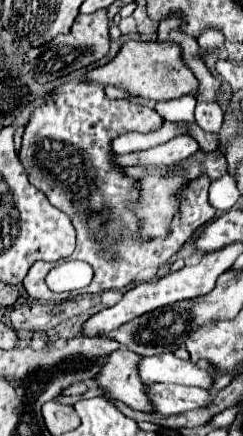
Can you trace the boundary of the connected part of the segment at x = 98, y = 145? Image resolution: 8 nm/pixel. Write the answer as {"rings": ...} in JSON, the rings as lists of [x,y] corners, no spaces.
{"rings":[[[70,81],[70,83],[54,89],[54,99],[50,99],[46,105],[42,105],[34,111],[34,115],[30,117],[30,123],[24,131],[24,137],[22,137],[22,149],[18,153],[20,163],[24,165],[30,183],[36,185],[54,207],[58,207],[60,211],[64,211],[70,217],[70,221],[76,229],[76,251],[72,253],[70,259],[80,259],[80,261],[86,261],[88,265],[92,265],[94,279],[86,289],[72,291],[72,293],[52,293],[52,291],[48,291],[44,277],[48,275],[48,271],[52,267],[56,267],[56,263],[36,261],[30,267],[28,275],[24,277],[24,287],[30,297],[44,299],[44,301],[64,301],[64,299],[70,299],[76,295],[96,295],[96,293],[102,293],[108,289],[124,289],[126,285],[130,285],[136,279],[136,275],[142,269],[162,267],[164,263],[168,263],[168,259],[180,251],[180,247],[194,235],[194,231],[198,227],[210,223],[216,217],[216,209],[208,203],[208,187],[210,187],[212,179],[208,175],[200,175],[200,177],[188,181],[186,187],[182,187],[178,191],[180,209],[176,211],[176,219],[172,219],[172,231],[166,239],[150,239],[150,241],[132,239],[132,231],[136,231],[136,227],[140,227],[140,223],[136,223],[136,215],[132,215],[130,205],[140,199],[140,189],[138,189],[138,181],[128,177],[124,173],[124,167],[120,167],[112,161],[112,155],[114,155],[112,139],[116,139],[118,135],[124,135],[128,131],[152,133],[152,131],[160,129],[162,123],[164,123],[164,119],[150,105],[126,101],[126,99],[108,99],[102,85],[88,83],[88,81]]]}

